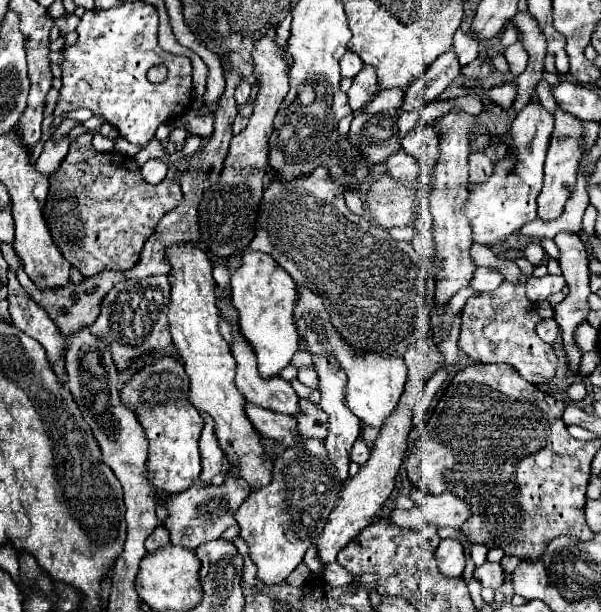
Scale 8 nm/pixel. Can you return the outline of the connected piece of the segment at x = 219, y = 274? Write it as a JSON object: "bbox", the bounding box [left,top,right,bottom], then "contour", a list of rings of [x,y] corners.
{"bbox":[214,263,230,293],"contour":[[[220,263],[220,265],[214,267],[214,279],[216,279],[216,283],[218,283],[218,287],[220,287],[222,291],[230,293],[230,287],[228,287],[228,279],[230,279],[230,275],[228,275],[228,271],[224,269],[224,263]]]}

